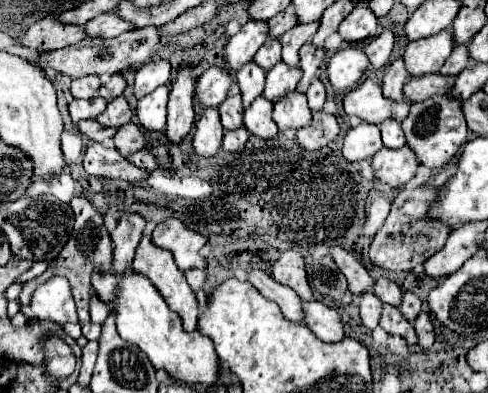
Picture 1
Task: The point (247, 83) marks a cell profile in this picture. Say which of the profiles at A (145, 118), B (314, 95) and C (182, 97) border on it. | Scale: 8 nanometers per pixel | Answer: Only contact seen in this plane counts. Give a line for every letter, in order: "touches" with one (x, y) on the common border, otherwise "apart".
A: apart
B: apart
C: apart

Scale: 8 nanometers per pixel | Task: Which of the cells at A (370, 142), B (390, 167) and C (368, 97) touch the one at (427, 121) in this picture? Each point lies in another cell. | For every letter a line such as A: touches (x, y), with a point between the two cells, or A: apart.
A: apart
B: touches (414, 153)
C: touches (407, 114)

